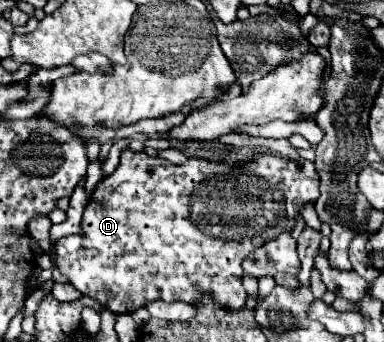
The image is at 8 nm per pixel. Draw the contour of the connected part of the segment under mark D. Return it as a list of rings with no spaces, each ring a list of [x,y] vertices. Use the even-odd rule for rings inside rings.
[[[125,149],[121,153],[121,163],[117,165],[115,173],[103,177],[93,195],[89,197],[89,203],[85,207],[83,219],[81,219],[81,229],[83,235],[67,235],[61,237],[55,243],[55,251],[57,251],[57,267],[63,275],[67,275],[73,283],[73,287],[77,287],[83,295],[89,295],[93,299],[97,299],[103,307],[107,307],[109,311],[123,315],[123,313],[133,313],[139,307],[145,307],[151,301],[165,301],[165,303],[195,303],[197,299],[201,299],[207,291],[213,293],[213,297],[217,299],[217,303],[221,303],[221,307],[227,309],[241,309],[245,305],[247,299],[247,291],[243,289],[241,283],[241,263],[243,259],[257,247],[261,247],[261,243],[267,243],[271,237],[279,235],[281,231],[291,231],[295,225],[295,215],[303,209],[303,205],[307,201],[317,201],[319,195],[319,175],[315,171],[315,165],[311,161],[299,159],[299,161],[291,161],[291,159],[283,159],[283,157],[271,157],[271,155],[257,155],[253,163],[245,163],[245,165],[227,165],[227,163],[211,163],[211,161],[201,161],[201,159],[187,159],[183,165],[173,165],[165,159],[159,157],[149,157],[147,153],[133,153],[131,149]]]

